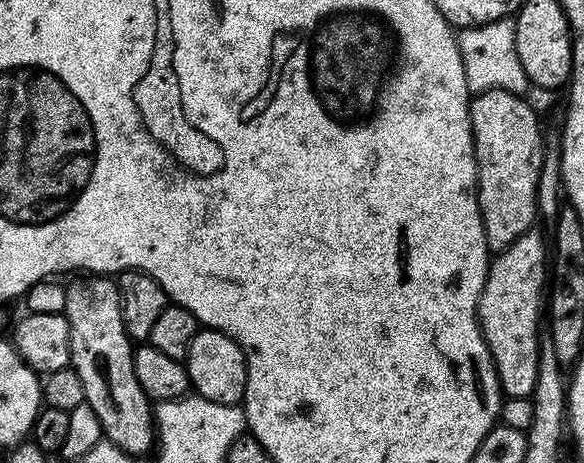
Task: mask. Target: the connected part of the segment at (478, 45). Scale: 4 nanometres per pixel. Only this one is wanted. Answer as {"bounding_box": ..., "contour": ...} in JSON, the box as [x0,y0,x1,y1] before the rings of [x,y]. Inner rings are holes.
{"bounding_box":[457,17,529,96],"contour":[[[514,17],[498,18],[480,26],[460,29],[457,41],[468,91],[508,90],[510,94],[520,96],[528,93],[526,90],[529,90],[529,83],[525,76],[525,68],[521,68],[521,60],[517,60]]]}

